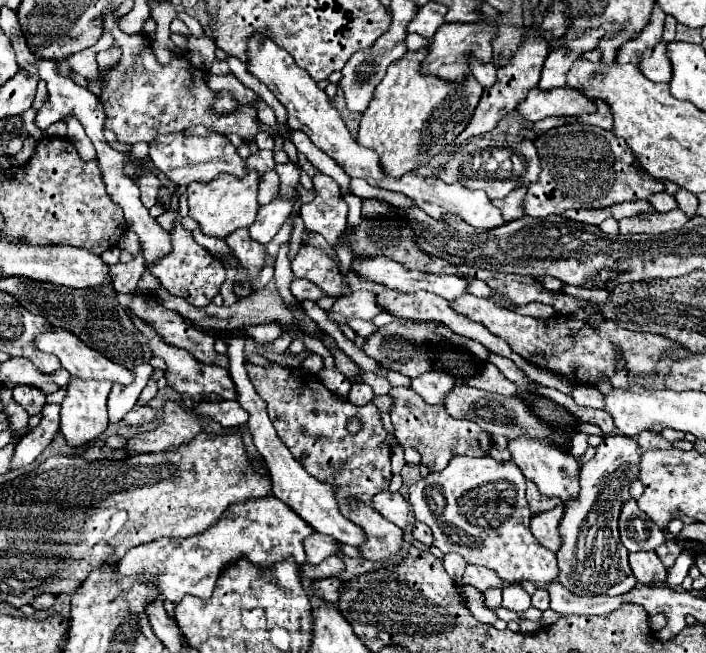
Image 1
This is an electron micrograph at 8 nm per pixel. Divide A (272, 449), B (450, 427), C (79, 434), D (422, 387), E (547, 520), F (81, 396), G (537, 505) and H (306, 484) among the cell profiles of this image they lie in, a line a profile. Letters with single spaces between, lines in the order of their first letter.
A H
B
C F
D
E
G

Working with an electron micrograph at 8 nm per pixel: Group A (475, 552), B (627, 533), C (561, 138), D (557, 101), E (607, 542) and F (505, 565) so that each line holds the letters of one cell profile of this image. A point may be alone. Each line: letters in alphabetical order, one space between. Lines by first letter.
A F
B
C
D
E

